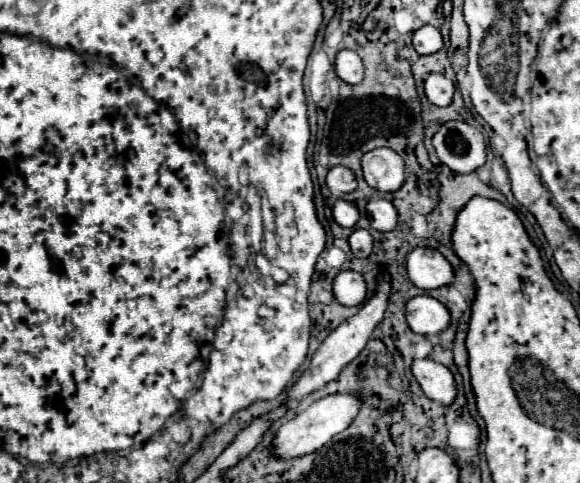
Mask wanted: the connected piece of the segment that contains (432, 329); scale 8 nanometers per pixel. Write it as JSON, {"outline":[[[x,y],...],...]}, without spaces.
{"outline":[[[417,295],[405,307],[407,325],[417,335],[437,335],[449,325],[449,311],[429,295]]]}

